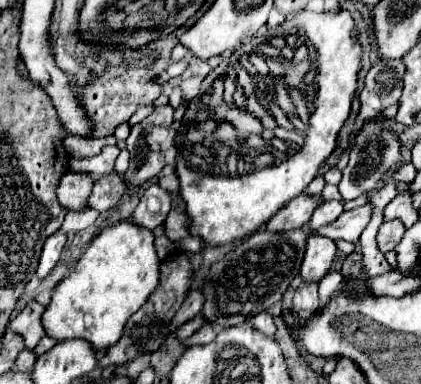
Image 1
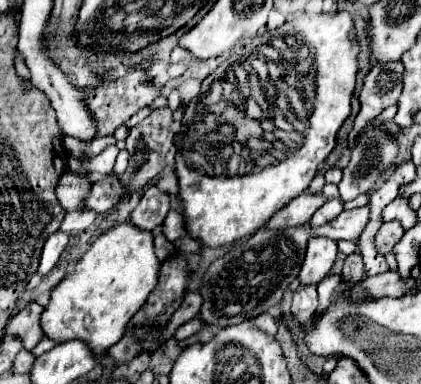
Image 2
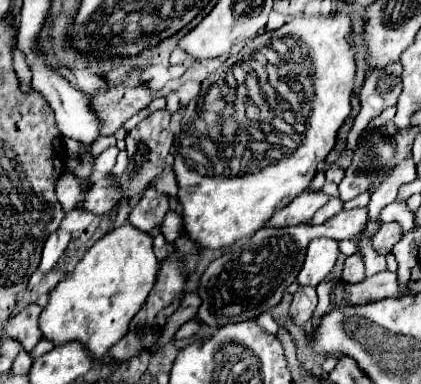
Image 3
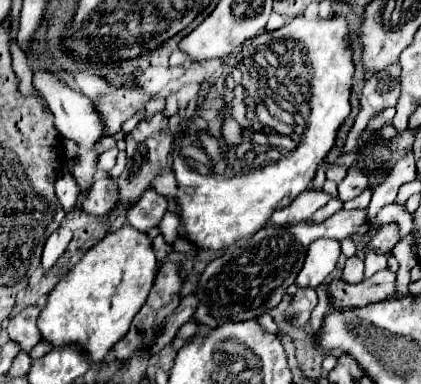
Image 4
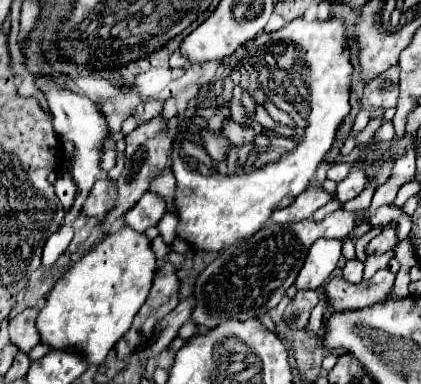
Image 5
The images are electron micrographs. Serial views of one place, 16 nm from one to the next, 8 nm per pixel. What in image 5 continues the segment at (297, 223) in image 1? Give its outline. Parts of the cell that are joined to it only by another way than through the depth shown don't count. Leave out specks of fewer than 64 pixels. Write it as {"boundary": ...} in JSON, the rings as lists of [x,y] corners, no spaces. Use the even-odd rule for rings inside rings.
{"boundary":[[[310,186],[306,188],[290,206],[282,208],[282,210],[276,210],[272,214],[272,222],[276,224],[290,224],[290,222],[302,222],[302,220],[308,220],[312,218],[312,214],[324,206],[332,196],[324,190],[324,188],[316,188],[316,186]]]}

